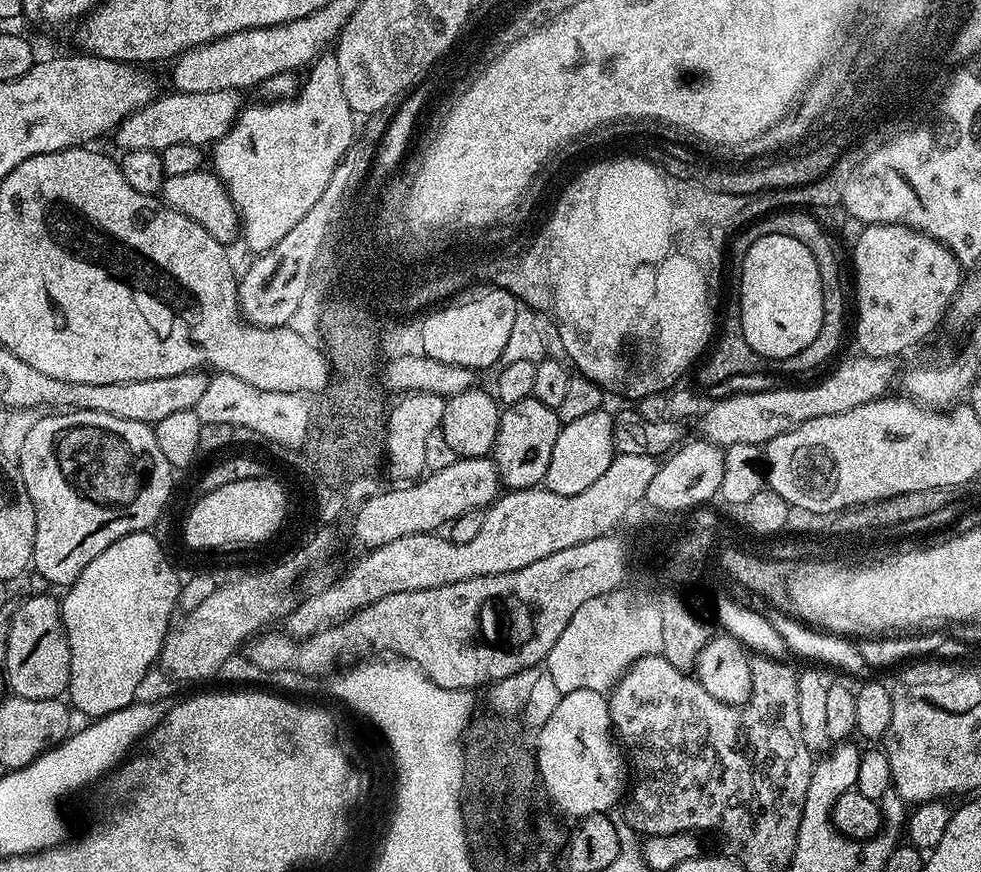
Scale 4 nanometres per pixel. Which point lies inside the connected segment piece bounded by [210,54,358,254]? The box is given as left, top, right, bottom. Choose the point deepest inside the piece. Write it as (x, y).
(275, 162)

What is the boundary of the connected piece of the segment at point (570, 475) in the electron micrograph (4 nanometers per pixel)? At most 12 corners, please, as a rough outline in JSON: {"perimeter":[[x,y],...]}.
{"perimeter":[[615,417],[561,427],[544,483],[580,494],[610,466]]}

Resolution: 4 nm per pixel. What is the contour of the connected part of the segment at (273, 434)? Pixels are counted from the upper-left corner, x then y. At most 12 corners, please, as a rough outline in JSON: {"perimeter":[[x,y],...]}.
{"perimeter":[[225,372],[195,411],[275,445],[306,429],[303,393],[272,392]]}

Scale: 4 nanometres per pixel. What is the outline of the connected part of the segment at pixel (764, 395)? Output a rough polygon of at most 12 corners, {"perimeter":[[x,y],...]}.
{"perimeter":[[856,354],[813,388],[709,403],[699,435],[763,446],[810,418],[881,399],[892,358]]}

